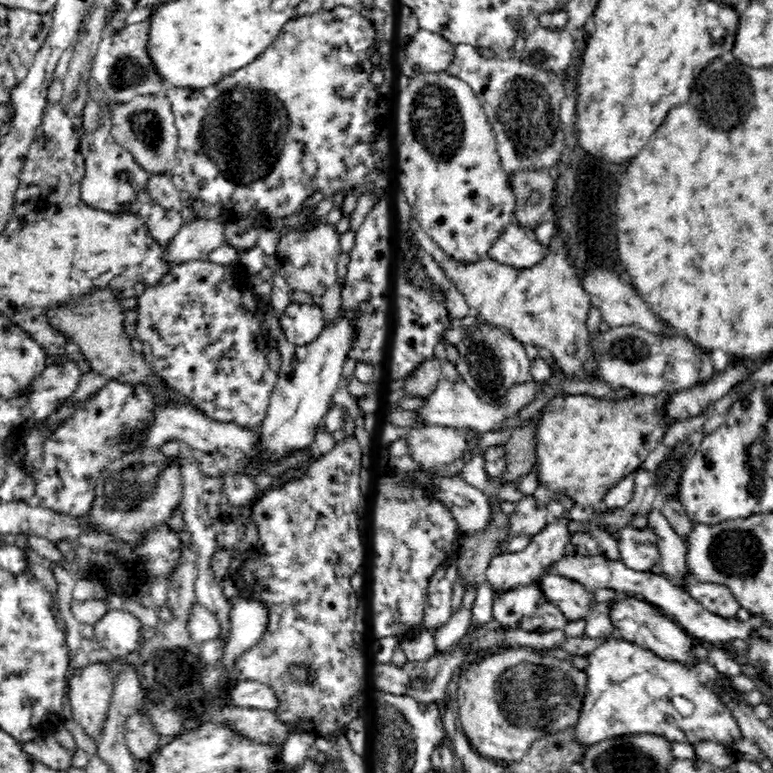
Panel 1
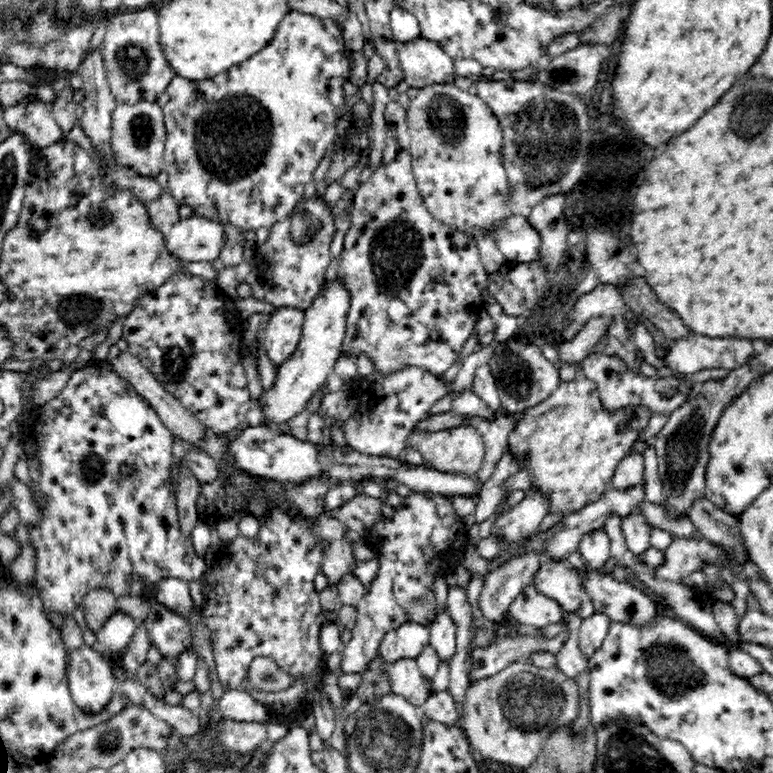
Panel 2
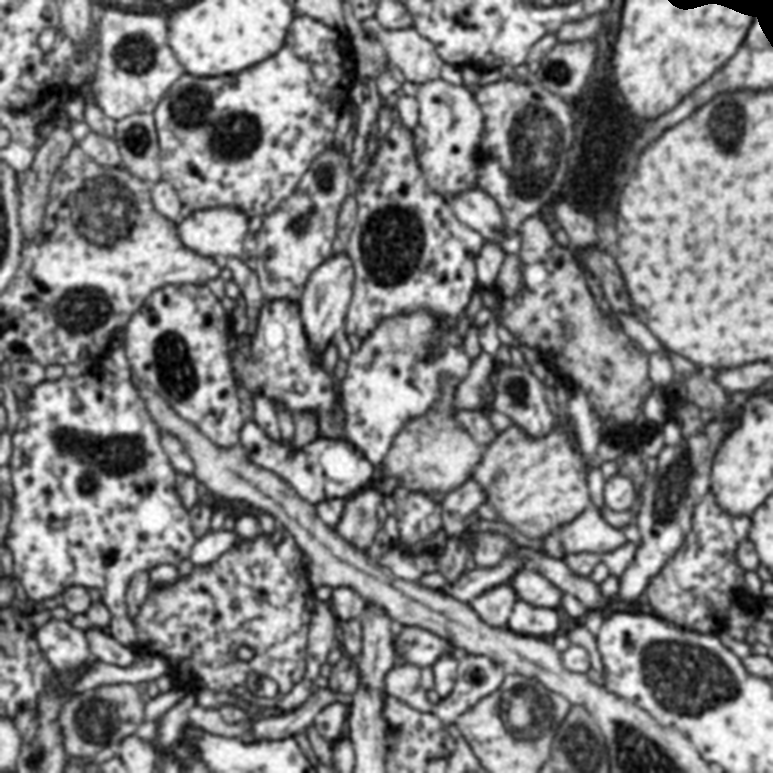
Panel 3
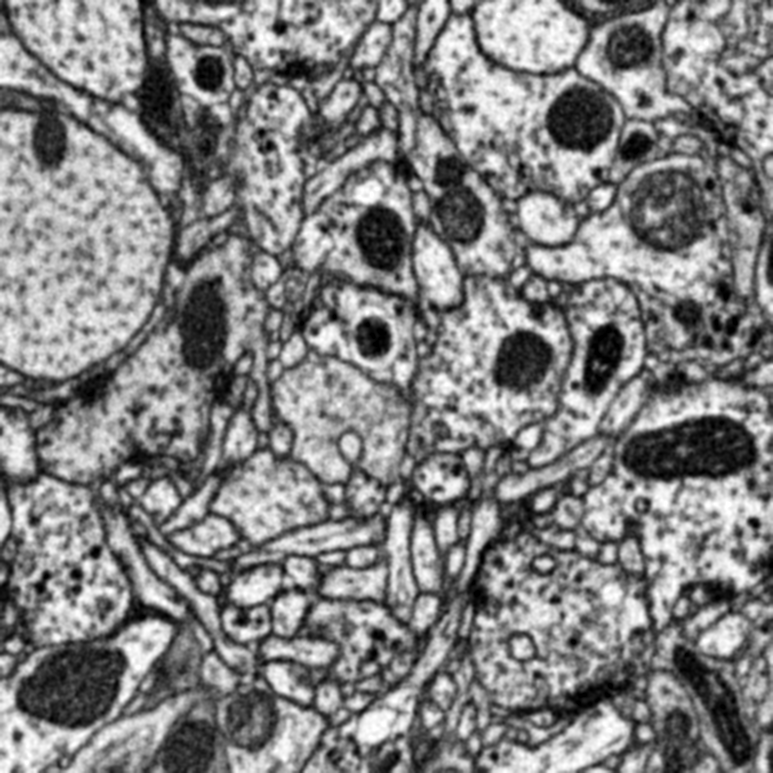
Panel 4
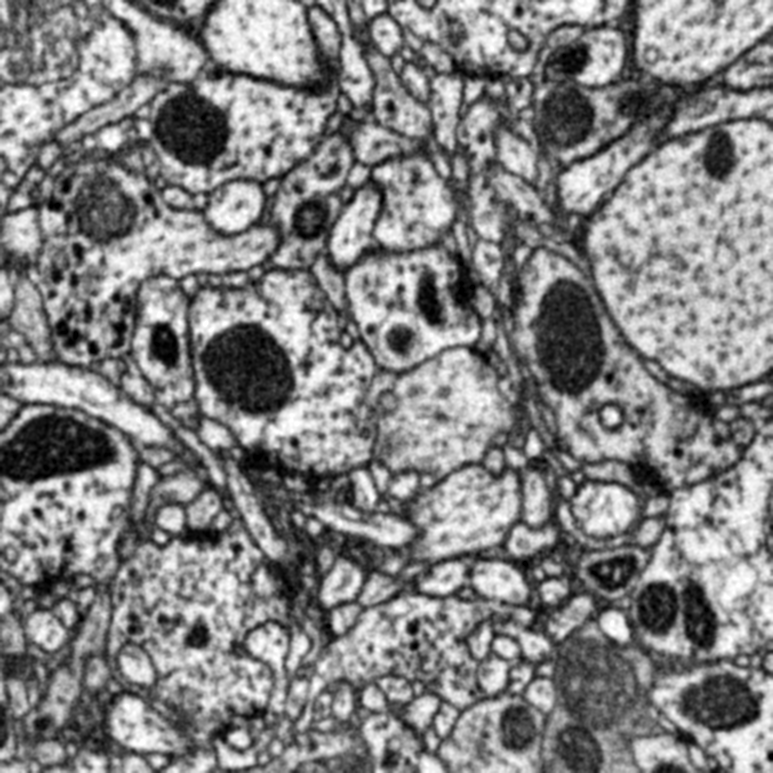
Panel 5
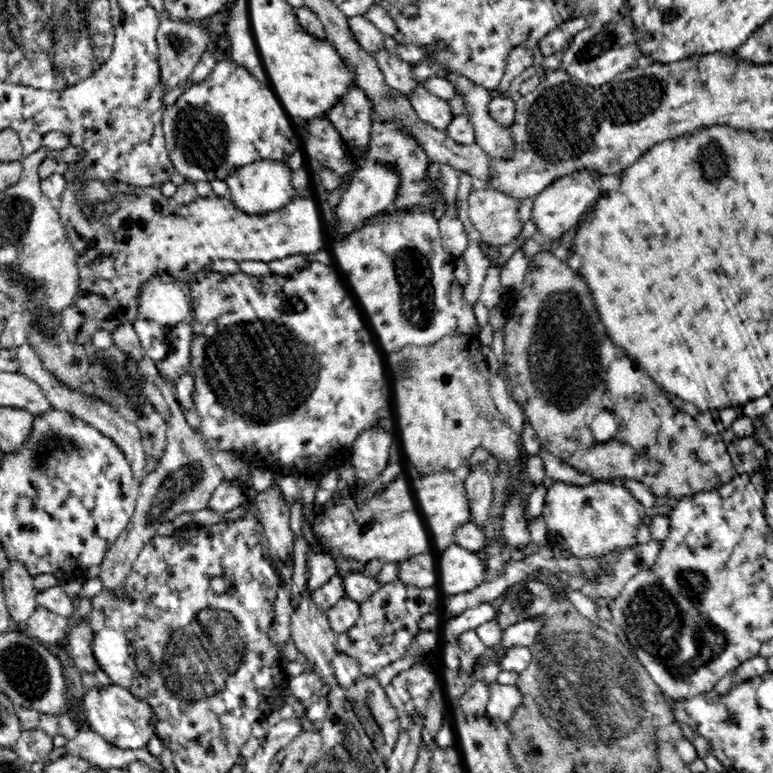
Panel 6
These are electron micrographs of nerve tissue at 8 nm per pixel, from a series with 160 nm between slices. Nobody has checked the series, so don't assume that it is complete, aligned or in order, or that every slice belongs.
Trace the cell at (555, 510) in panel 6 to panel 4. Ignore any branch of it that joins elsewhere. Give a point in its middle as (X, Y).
(161, 500)

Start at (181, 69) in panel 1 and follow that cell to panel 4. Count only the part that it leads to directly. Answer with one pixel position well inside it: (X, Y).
(528, 29)

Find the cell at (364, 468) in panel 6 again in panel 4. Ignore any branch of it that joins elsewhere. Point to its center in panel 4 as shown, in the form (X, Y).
(401, 590)

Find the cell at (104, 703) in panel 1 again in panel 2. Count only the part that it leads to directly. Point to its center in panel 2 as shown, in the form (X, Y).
(93, 682)

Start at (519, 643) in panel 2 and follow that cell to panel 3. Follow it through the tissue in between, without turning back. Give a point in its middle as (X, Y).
(478, 675)

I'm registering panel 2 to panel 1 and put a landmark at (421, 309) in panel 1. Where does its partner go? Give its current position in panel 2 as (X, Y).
(446, 312)

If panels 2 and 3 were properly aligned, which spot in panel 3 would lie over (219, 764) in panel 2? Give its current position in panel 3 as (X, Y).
(211, 758)

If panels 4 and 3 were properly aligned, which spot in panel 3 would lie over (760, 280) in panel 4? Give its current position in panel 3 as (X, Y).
(12, 280)

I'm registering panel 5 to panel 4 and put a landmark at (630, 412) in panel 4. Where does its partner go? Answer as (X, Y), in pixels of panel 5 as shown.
(142, 412)

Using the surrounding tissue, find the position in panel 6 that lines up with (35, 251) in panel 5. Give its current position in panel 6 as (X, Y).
(37, 245)

